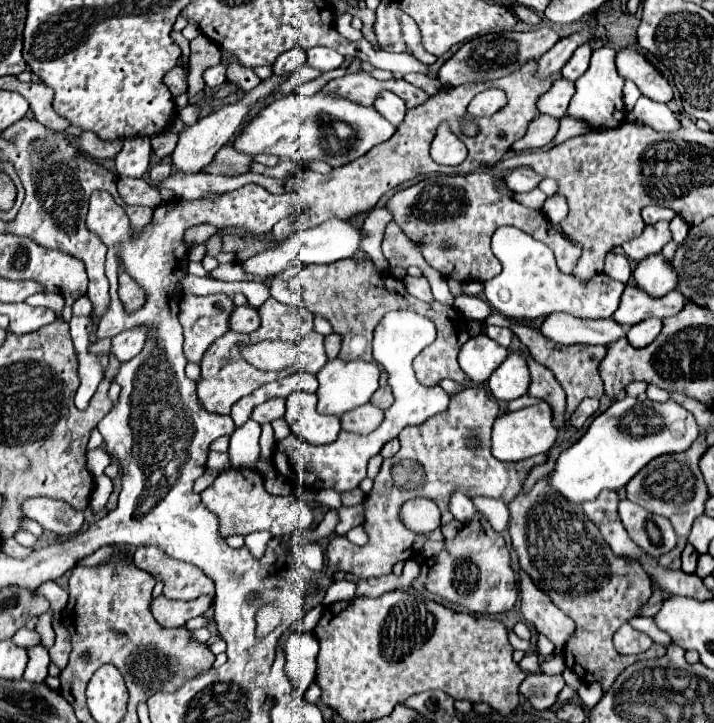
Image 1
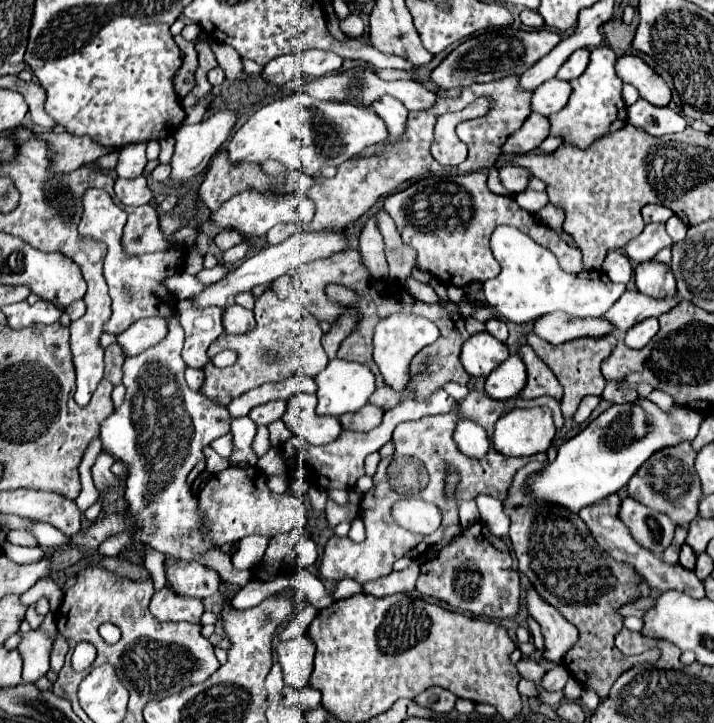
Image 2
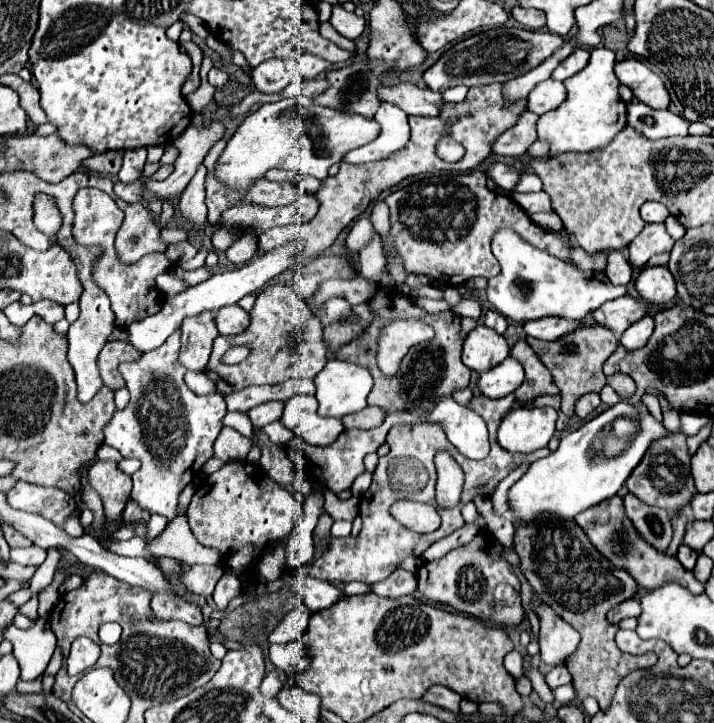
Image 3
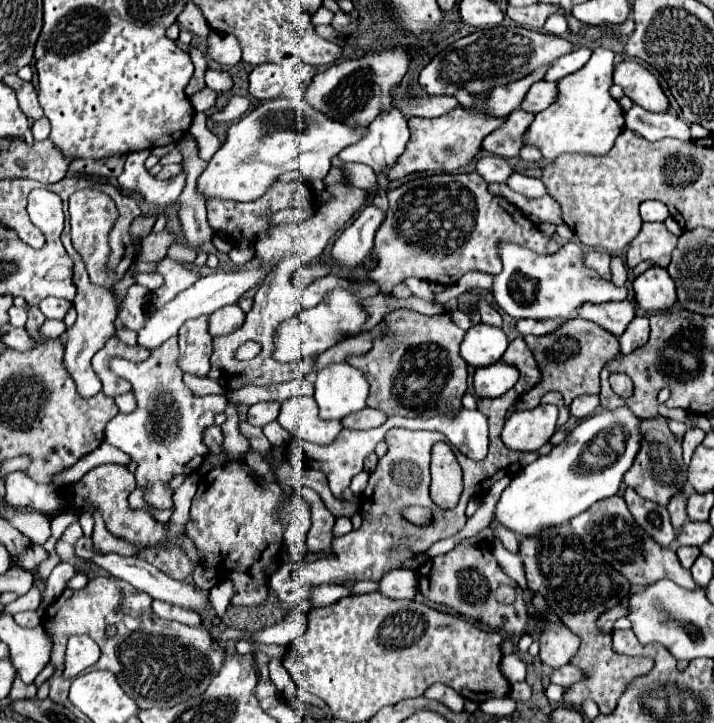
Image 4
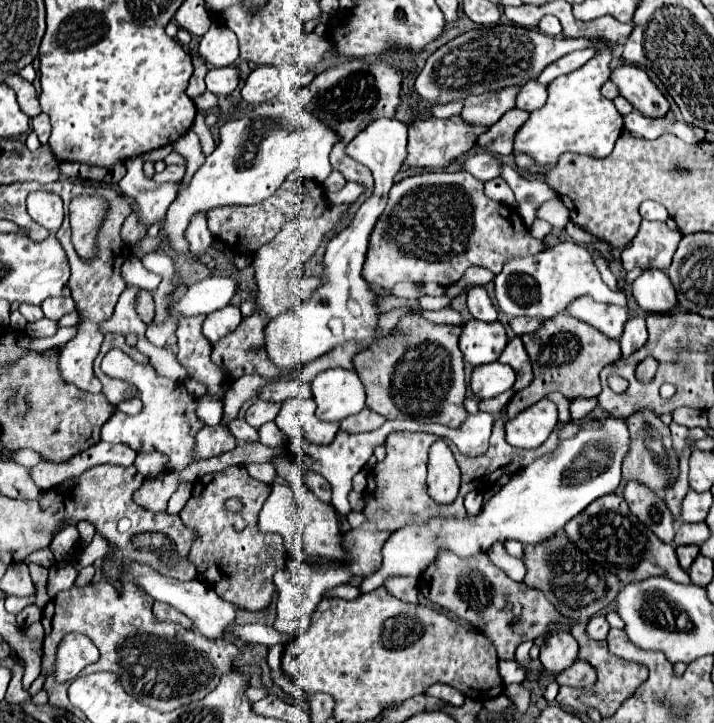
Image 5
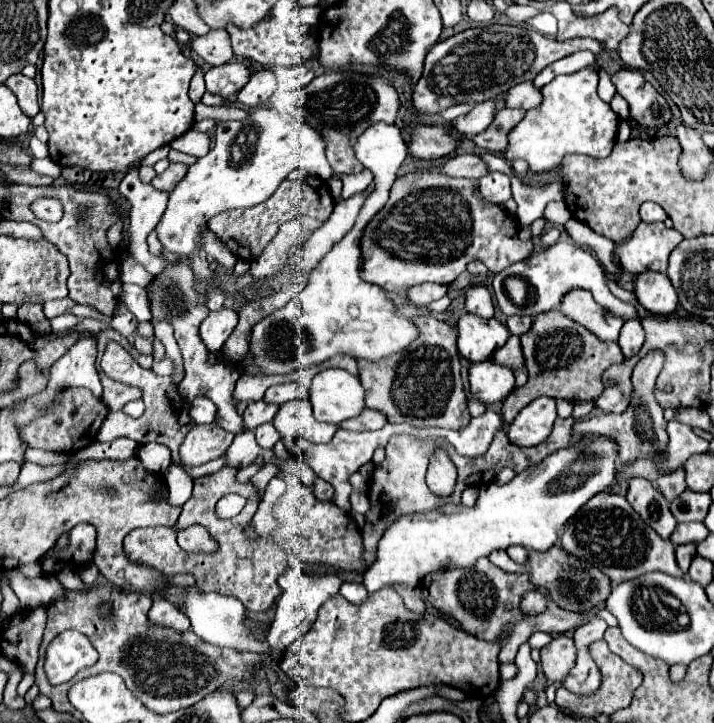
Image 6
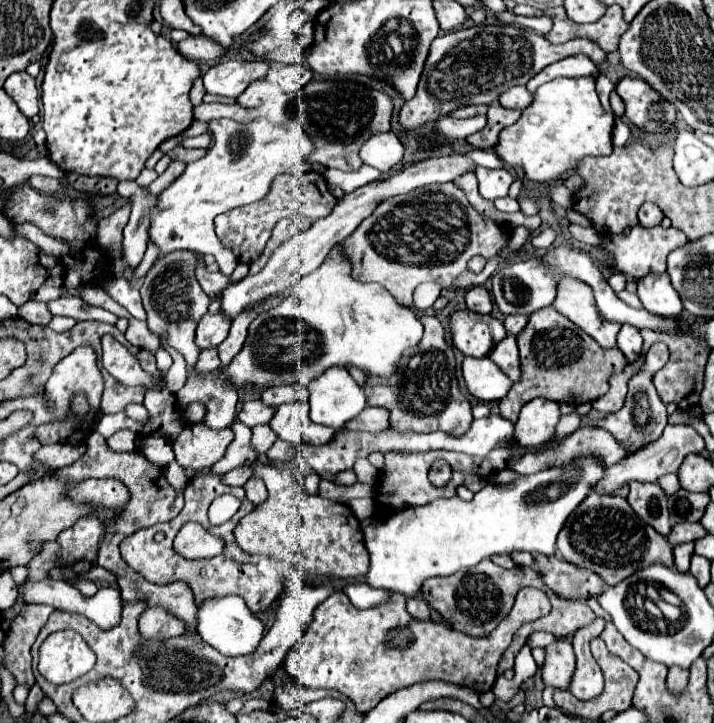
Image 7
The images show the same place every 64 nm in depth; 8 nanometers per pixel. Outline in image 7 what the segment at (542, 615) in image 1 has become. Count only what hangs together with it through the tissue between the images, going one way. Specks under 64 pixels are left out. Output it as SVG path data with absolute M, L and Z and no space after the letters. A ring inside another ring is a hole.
M562 638L556 644L546 646L546 662L542 668L544 686L556 690L568 690L574 670L576 670L576 660L570 640Z

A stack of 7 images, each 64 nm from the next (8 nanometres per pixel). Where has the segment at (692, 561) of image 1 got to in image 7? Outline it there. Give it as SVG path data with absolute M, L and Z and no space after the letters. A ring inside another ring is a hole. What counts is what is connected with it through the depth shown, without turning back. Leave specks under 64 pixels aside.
M678 544L674 546L674 566L676 570L680 572L688 572L688 566L690 566L690 558L694 554L694 544Z

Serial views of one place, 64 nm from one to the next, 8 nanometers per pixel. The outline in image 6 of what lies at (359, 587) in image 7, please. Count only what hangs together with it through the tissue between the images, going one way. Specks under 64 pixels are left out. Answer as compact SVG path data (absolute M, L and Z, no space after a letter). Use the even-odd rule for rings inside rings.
M344 582L342 588L340 588L340 594L346 596L348 602L354 602L354 604L362 604L368 600L368 590L362 586L362 584L356 584L356 582Z

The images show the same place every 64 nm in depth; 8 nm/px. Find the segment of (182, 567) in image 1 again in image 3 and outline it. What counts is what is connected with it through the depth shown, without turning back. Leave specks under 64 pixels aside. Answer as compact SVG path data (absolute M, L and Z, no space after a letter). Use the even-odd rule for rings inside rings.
M190 566L182 572L182 580L190 592L210 596L222 574L224 570L218 566Z

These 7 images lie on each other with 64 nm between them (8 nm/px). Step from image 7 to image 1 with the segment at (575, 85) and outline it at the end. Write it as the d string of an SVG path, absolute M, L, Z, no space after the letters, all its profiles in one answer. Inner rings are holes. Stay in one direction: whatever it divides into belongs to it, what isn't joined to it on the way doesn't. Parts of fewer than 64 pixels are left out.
M610 46L596 48L592 52L590 68L574 82L576 94L570 100L570 106L566 110L568 118L576 118L588 126L588 130L606 130L606 128L618 128L626 122L626 106L622 102L622 86L624 78L618 76L614 66L616 50Z

